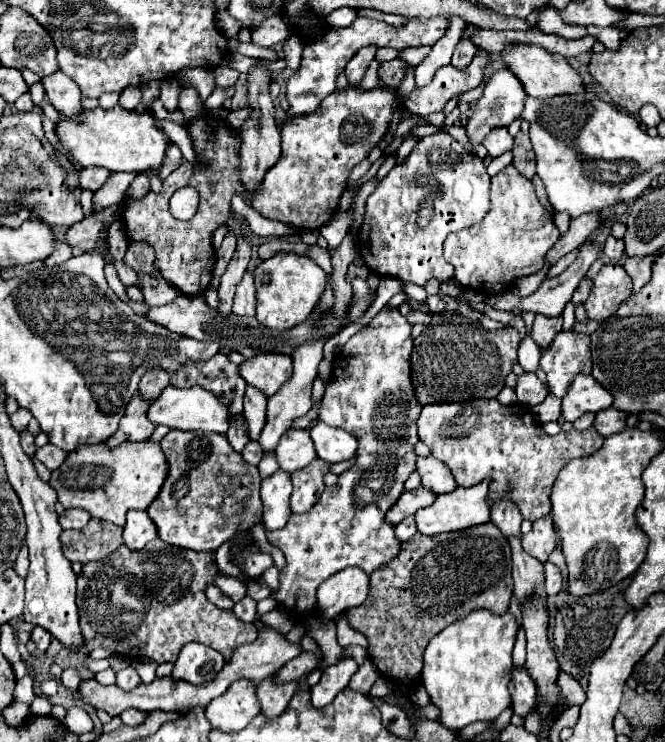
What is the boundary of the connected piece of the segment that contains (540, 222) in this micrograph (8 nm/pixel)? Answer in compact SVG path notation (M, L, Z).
M509 165L501 173L491 177L491 209L485 215L485 219L481 219L469 229L455 231L445 239L443 247L445 247L445 259L455 267L457 281L467 289L489 295L505 291L519 277L537 273L543 267L545 253L551 249L551 245L555 245L557 239L559 239L559 229L555 227L553 221L549 221L549 217L545 217L545 209L535 197L533 183L527 177L523 177L513 165Z

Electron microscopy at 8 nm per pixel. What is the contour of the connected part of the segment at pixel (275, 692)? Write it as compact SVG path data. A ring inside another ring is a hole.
M271 677L261 681L261 685L257 687L257 699L259 699L259 705L261 705L261 713L267 719L279 717L287 709L295 689L297 689L295 681L285 683L285 685L275 685Z

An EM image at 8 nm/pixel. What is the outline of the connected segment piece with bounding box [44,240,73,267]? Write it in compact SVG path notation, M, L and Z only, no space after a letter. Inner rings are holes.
M56 240L53 253L44 261L46 267L55 267L69 260L72 255L72 249L66 243Z

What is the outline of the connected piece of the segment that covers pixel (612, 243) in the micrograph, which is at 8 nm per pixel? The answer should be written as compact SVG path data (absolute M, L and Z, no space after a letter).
M607 237L607 241L605 241L605 247L603 247L603 253L609 257L609 261L617 263L617 261L621 261L621 257L623 257L623 249L625 249L625 245L623 245L623 239Z

